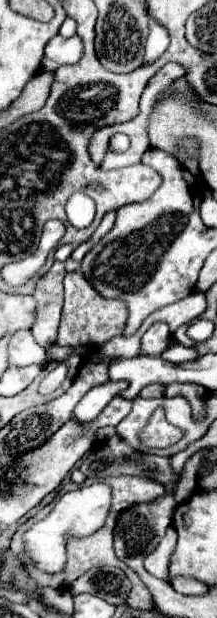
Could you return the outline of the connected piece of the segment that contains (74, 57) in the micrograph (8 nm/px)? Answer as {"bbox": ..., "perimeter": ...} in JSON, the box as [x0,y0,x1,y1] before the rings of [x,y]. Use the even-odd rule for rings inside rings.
{"bbox":[41,36,83,72],"perimeter":[[[53,36],[45,46],[45,56],[41,60],[41,72],[55,72],[65,64],[77,64],[83,56],[83,44],[79,36],[63,38]]]}

